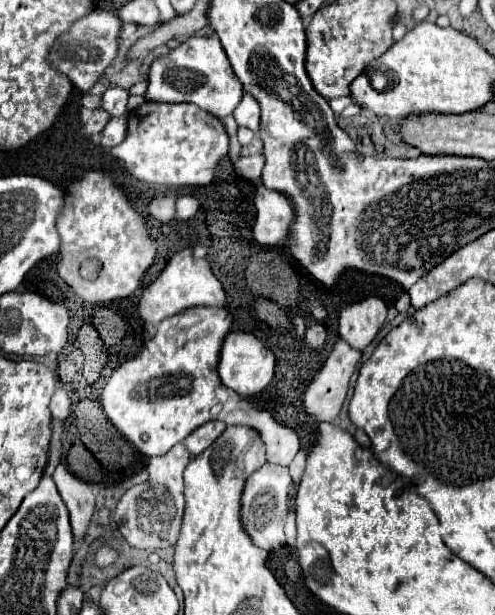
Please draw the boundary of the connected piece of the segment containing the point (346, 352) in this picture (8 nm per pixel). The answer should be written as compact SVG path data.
M338 340L334 344L334 350L332 354L328 356L328 360L324 362L322 370L314 376L314 380L308 384L308 390L306 390L306 396L304 396L304 410L306 414L312 418L314 424L320 424L320 422L332 422L338 414L340 414L340 408L342 408L342 402L346 398L346 392L348 392L348 380L350 376L354 374L354 368L360 360L360 350L354 350L350 348L344 340Z

